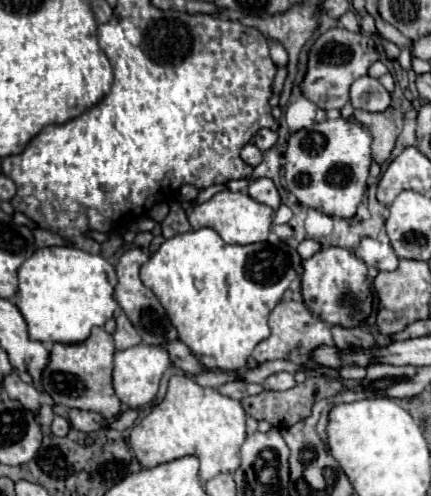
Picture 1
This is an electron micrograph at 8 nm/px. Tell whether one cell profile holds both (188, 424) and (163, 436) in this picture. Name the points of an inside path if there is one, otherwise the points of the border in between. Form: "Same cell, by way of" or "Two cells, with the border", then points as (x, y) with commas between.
Same cell, by way of (170, 432)

